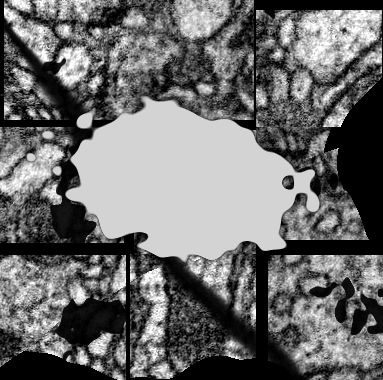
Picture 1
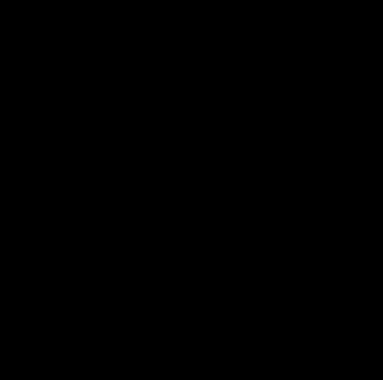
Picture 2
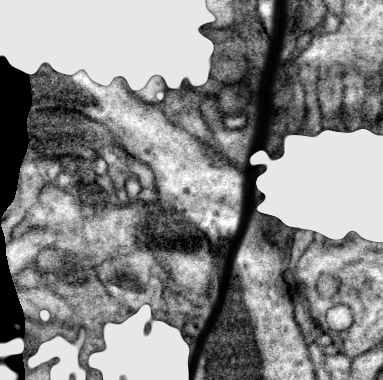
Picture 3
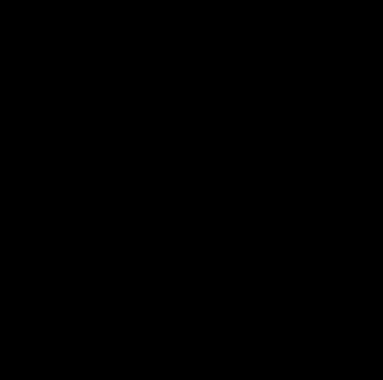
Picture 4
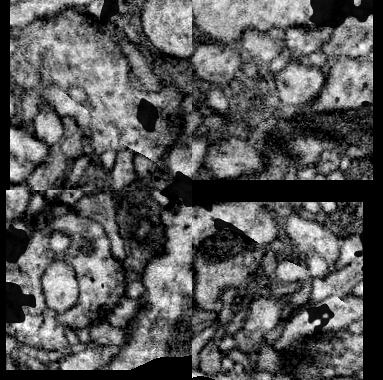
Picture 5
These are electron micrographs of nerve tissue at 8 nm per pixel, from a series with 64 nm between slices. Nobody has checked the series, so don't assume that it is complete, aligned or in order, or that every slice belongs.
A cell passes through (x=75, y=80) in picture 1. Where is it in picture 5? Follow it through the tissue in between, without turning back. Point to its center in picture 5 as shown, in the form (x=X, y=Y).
(x=296, y=85)

